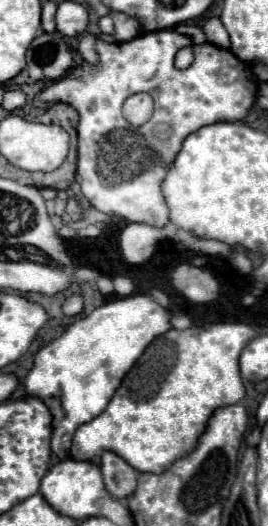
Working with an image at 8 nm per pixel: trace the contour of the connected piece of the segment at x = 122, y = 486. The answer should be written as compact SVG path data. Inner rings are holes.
M105 452L101 458L101 474L107 492L117 498L129 498L137 486L137 470L133 470L123 458L113 452Z

